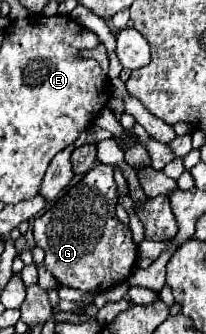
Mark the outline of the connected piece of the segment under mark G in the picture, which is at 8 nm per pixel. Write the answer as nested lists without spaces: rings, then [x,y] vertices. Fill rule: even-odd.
[[[97,165],[85,173],[85,177],[71,187],[63,197],[59,197],[41,217],[33,221],[33,235],[35,245],[45,251],[45,269],[65,287],[75,289],[97,289],[97,287],[113,287],[117,283],[127,281],[137,261],[137,245],[131,239],[131,229],[117,221],[115,217],[117,205],[117,187],[113,181],[113,167],[111,165]]]

